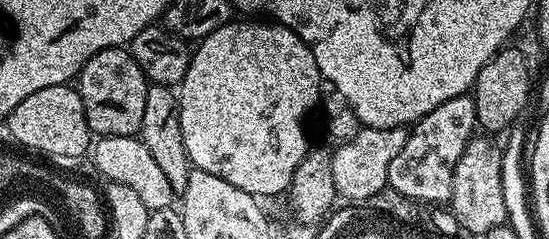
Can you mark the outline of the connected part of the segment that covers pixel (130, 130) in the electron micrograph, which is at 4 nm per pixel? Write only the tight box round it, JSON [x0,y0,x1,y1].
[78,46,149,138]

